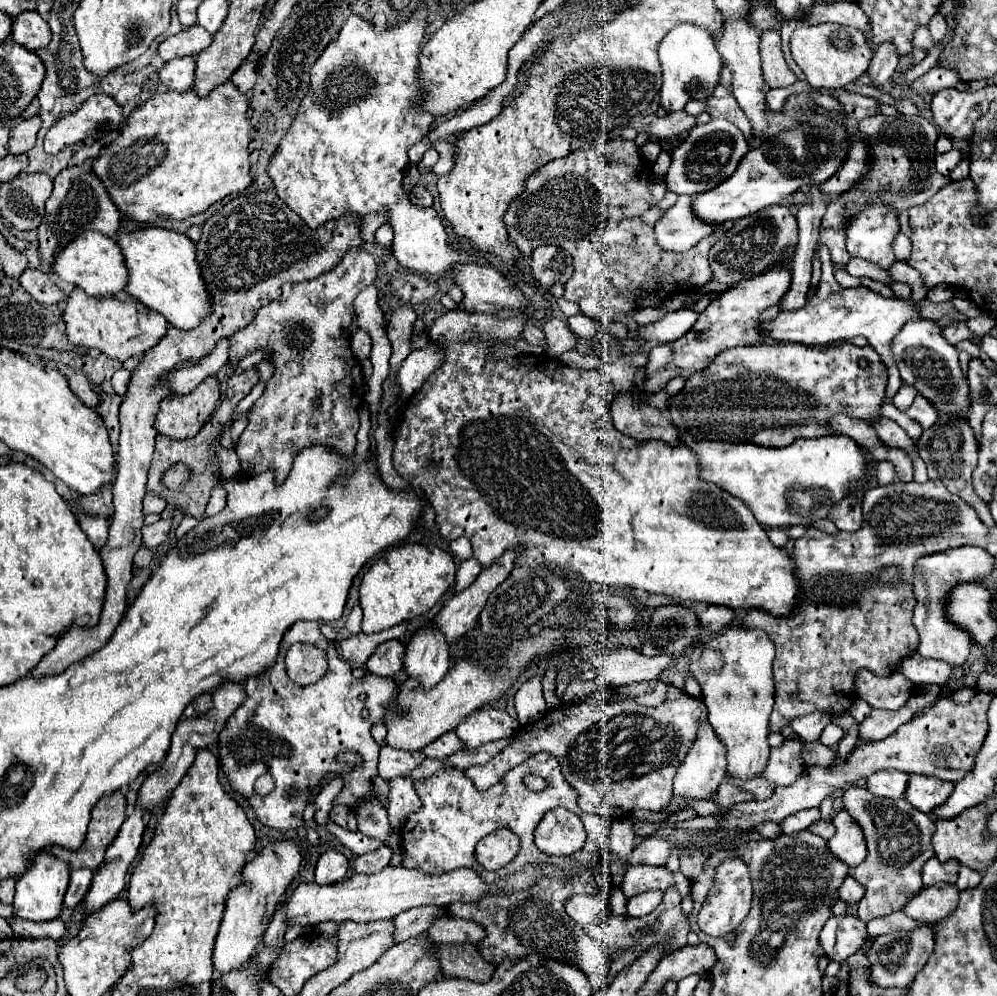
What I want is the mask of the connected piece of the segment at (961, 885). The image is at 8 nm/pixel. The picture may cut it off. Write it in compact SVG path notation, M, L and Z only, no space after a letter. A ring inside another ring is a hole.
M961 866L961 870L959 870L959 880L957 880L957 888L959 888L959 890L975 888L975 886L979 886L979 882L981 882L981 874L979 874L979 872L975 872L975 870L967 868L967 866Z

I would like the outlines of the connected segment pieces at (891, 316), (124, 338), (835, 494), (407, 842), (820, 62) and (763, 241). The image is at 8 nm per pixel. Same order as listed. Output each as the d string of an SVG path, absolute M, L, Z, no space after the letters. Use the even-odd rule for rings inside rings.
M821 274L821 282L817 290L813 292L813 296L807 300L803 308L793 312L781 310L773 320L761 322L759 332L765 332L769 338L777 342L797 342L807 346L831 344L837 340L851 340L855 336L865 336L869 344L875 348L875 352L883 358L883 364L887 366L889 384L887 384L885 402L891 402L897 390L903 386L903 380L895 366L895 358L891 354L891 342L895 334L901 330L901 326L911 318L919 318L919 312L911 306L911 300L903 300L895 296L885 298L865 286L841 290L837 282L823 282L823 274Z
M75 288L67 296L63 318L67 322L67 336L71 344L85 346L85 348L97 348L109 358L115 358L121 362L131 356L143 356L167 332L167 320L159 312L149 310L147 306L139 304L137 298L125 292L117 296L93 298L93 296L87 296L83 290Z
M679 434L679 442L689 446L697 454L699 478L703 478L705 482L713 482L719 488L727 490L731 496L743 500L745 506L749 506L749 510L753 512L753 516L763 526L769 526L769 528L775 528L775 526L787 528L787 526L797 526L797 524L811 526L815 518L827 518L831 504L847 496L849 482L853 484L855 480L863 478L863 474L867 472L875 472L879 484L895 482L895 468L891 466L891 462L877 462L877 468L871 470L863 458L863 450L859 448L859 444L843 434L841 436L821 436L821 438L811 438L811 440L799 438L785 448L763 448L763 446L755 446L749 442L735 444L735 442L717 442L717 440L695 440L689 434L683 434L683 436Z
M539 752L531 758L527 758L523 764L511 768L500 782L487 792L481 792L475 788L475 784L465 776L465 770L459 770L455 766L447 766L437 770L431 778L419 780L413 784L417 790L417 796L423 802L423 808L415 814L409 816L405 826L401 828L401 838L403 838L403 848L405 848L405 858L403 866L405 868L419 868L427 874L443 874L451 872L457 868L473 868L485 882L495 882L499 878L507 878L515 872L519 872L525 864L537 864L537 862L547 862L547 864L557 864L559 868L585 868L593 860L593 856L599 852L599 840L609 834L611 822L595 816L581 812L577 806L577 794L573 786L563 778L559 762L555 756L547 752ZM525 776L541 776L547 786L541 792L529 790L523 782ZM563 806L571 812L575 812L587 832L587 842L585 846L575 854L575 858L555 858L543 854L535 842L533 842L533 828L536 828L544 814ZM499 828L509 828L513 834L519 836L521 840L521 854L517 854L505 868L489 872L485 876L485 868L479 866L475 860L475 847L477 842L485 838L489 832L499 830Z
M803 22L797 24L791 36L791 54L813 88L843 88L865 74L873 58L873 50L861 30L841 24L803 26Z
M769 206L761 210L759 214L747 216L743 220L737 220L735 226L723 234L723 238L713 244L709 250L709 262L713 268L713 280L701 288L699 292L725 292L727 288L735 286L735 282L743 282L743 278L753 278L755 274L763 274L767 266L775 266L779 262L781 250L791 250L791 258L795 256L795 242L799 238L797 222L791 216L791 210L787 206Z

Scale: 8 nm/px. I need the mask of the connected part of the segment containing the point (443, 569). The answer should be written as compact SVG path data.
M401 544L387 550L371 564L359 586L363 632L381 632L395 624L401 624L403 620L411 620L419 614L431 612L441 596L455 582L455 572L457 566L453 554L441 550L439 546Z

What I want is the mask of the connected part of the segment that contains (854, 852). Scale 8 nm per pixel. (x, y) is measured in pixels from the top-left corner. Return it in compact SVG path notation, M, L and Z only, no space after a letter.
M847 810L835 814L833 824L837 828L837 834L827 842L829 850L847 866L851 868L859 866L867 856L867 846L861 826L847 814Z

